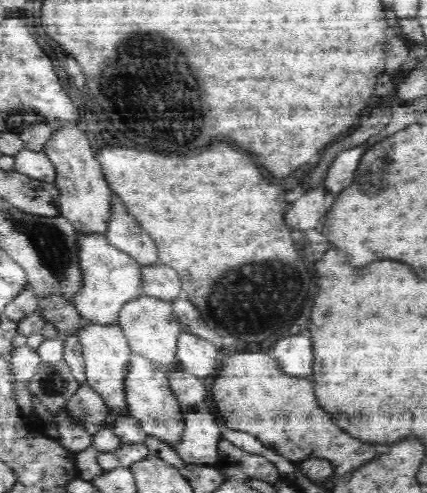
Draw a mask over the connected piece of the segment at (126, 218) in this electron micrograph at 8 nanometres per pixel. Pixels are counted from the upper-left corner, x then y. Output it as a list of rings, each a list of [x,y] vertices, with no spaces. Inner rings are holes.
[[[117,195],[112,200],[110,228],[106,237],[112,246],[128,253],[143,266],[159,264],[156,243],[145,233],[136,219],[125,209],[124,202]]]

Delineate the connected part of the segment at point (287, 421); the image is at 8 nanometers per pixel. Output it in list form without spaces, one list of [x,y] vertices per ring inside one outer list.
[[[264,352],[236,354],[224,360],[210,389],[214,406],[228,428],[258,436],[264,446],[288,460],[324,459],[332,462],[338,476],[366,462],[366,444],[332,424],[330,414],[324,414],[316,402],[312,380],[286,376]]]

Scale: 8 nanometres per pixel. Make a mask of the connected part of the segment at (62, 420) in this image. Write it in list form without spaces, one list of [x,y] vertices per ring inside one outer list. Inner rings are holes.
[[[66,408],[54,414],[54,420],[57,424],[59,437],[57,440],[62,443],[66,449],[79,453],[92,444],[93,435],[84,431],[82,423],[78,423],[74,417],[68,415]]]

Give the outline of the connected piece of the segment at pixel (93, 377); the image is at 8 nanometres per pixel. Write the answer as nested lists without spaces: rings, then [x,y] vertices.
[[[90,322],[76,335],[78,335],[80,345],[82,345],[86,384],[102,396],[112,417],[129,415],[127,394],[124,393],[124,378],[127,377],[133,352],[122,327],[119,324],[96,325]]]

